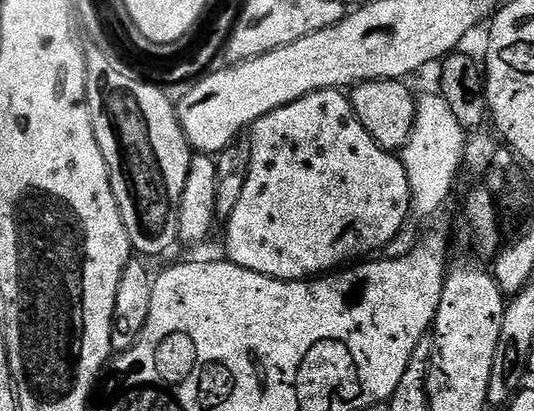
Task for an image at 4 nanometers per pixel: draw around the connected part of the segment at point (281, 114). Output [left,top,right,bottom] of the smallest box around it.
[225,89,412,281]

